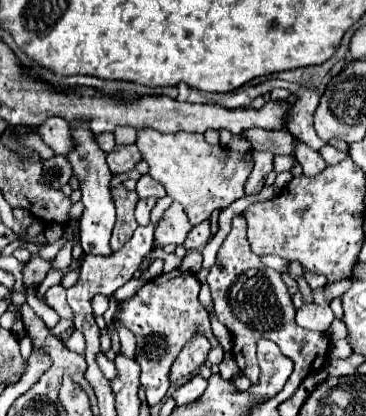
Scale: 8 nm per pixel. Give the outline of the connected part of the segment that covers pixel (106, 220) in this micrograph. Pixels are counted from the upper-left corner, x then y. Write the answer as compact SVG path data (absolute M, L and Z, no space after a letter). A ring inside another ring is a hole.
M78 122L72 128L72 138L76 142L76 150L68 156L74 174L80 178L80 190L82 190L82 202L84 202L84 214L80 218L80 244L84 248L84 254L96 254L96 256L110 256L110 236L116 222L114 202L110 198L110 180L112 172L106 164L106 154L98 148L94 142L94 134L88 130L86 122Z

